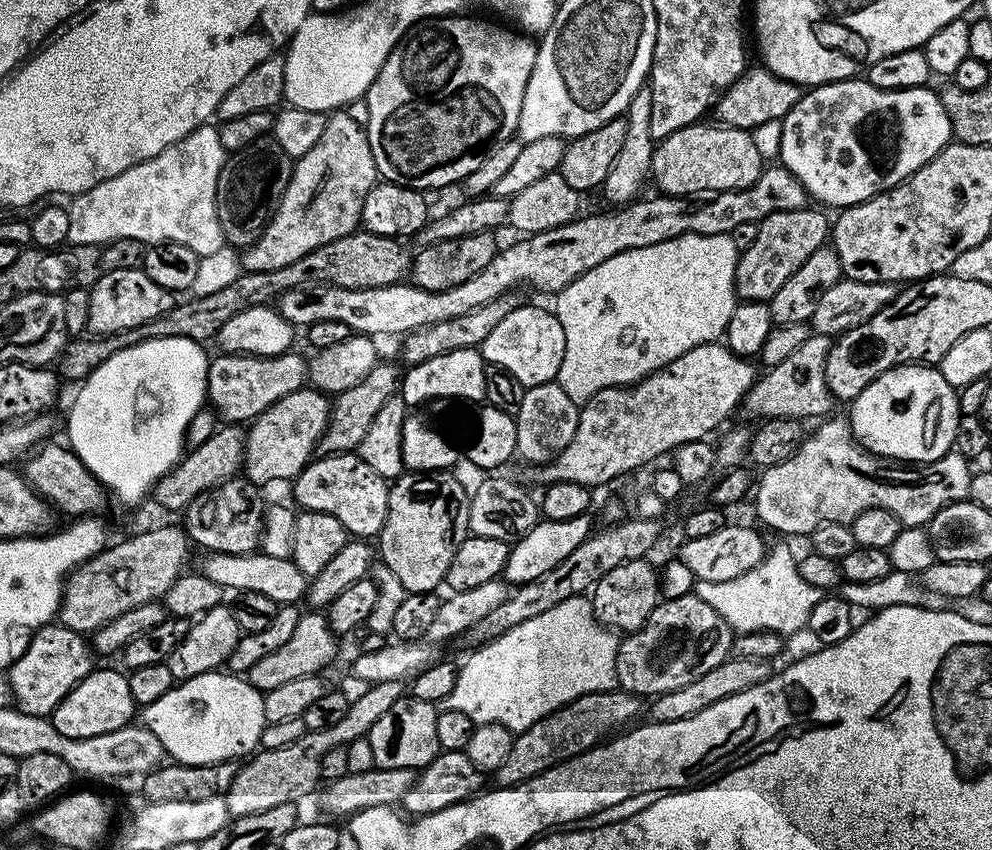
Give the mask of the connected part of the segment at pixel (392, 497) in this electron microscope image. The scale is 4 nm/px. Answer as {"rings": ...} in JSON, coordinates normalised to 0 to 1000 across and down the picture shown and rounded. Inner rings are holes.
{"rings":[[[452,553],[443,555],[408,554],[407,559],[391,575],[391,599],[389,614],[385,619],[381,639],[382,658],[389,666],[393,666],[395,674],[405,685],[408,698],[412,696],[440,696],[448,687],[450,671],[454,671],[454,661],[458,658],[458,647],[473,629],[472,625],[472,589],[473,575],[464,571],[464,565]]]}

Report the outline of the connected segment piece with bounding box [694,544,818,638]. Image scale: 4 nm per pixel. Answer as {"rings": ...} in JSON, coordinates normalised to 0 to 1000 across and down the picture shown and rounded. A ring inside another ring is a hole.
{"rings":[[[786,640],[775,648],[770,659],[760,671],[736,685],[702,684],[700,699],[715,713],[720,713],[724,722],[737,736],[739,745],[783,744],[797,751],[801,744],[810,744],[815,736],[817,718],[821,718],[825,698],[821,689],[814,687],[806,674],[803,655],[792,641]]]}

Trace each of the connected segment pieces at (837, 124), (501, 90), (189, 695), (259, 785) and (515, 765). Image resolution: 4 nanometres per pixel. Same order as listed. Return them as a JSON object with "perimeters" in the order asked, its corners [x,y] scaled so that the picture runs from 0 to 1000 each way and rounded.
{"perimeters":[[[[871,92],[816,102],[788,142],[785,192],[832,246],[859,245],[886,226],[896,226],[961,164],[958,139],[947,112],[938,105],[885,106]]],[[[461,16],[458,19],[438,19],[434,24],[428,24],[420,28],[418,33],[414,34],[403,46],[403,48],[401,48],[401,51],[399,51],[397,59],[389,68],[389,73],[385,78],[385,82],[381,86],[381,88],[379,88],[378,96],[372,101],[369,109],[369,116],[371,119],[371,124],[373,125],[373,144],[371,145],[369,154],[371,156],[371,166],[373,167],[373,176],[377,180],[377,195],[379,196],[379,201],[388,213],[390,213],[390,215],[400,216],[401,219],[409,219],[410,221],[418,221],[420,224],[432,224],[431,221],[452,221],[455,216],[456,220],[463,218],[464,213],[470,209],[470,205],[475,205],[477,200],[482,200],[482,195],[486,195],[486,191],[489,186],[491,186],[492,180],[495,179],[496,173],[498,173],[499,169],[505,169],[506,167],[515,165],[521,159],[520,149],[522,148],[522,139],[526,134],[526,115],[530,111],[530,96],[534,96],[534,87],[538,82],[541,53],[537,51],[537,48],[535,52],[535,49],[532,48],[535,46],[533,46],[531,41],[525,40],[523,36],[517,35],[515,32],[512,32],[513,34],[503,33],[500,28],[491,28],[488,24],[479,24],[476,19],[479,18]]],[[[225,789],[209,791],[208,793],[200,793],[200,798],[192,798],[191,800],[180,801],[167,816],[163,816],[163,821],[159,821],[159,826],[151,826],[144,829],[143,842],[145,838],[144,855],[151,859],[151,864],[155,864],[155,868],[159,868],[159,873],[163,873],[166,886],[178,899],[219,899],[225,894],[241,895],[243,892],[249,891],[251,887],[259,884],[262,869],[264,868],[264,859],[266,858],[266,815],[254,808],[249,799],[242,793],[227,793]]],[[[405,800],[381,802],[370,806],[366,812],[368,814],[352,827],[349,840],[335,854],[308,859],[304,868],[300,868],[300,873],[292,873],[292,878],[284,878],[280,882],[267,880],[251,888],[239,902],[236,920],[232,920],[232,929],[225,935],[231,961],[260,958],[264,953],[284,948],[284,944],[298,946],[305,936],[313,935],[315,931],[318,933],[324,921],[325,892],[332,882],[337,882],[337,878],[352,875],[370,866],[377,849],[381,849],[381,845],[385,845],[385,840],[389,840],[389,835],[393,835],[393,831],[397,831],[397,826],[401,826],[408,818],[409,805]]],[[[624,807],[615,812],[599,812],[595,816],[587,816],[587,821],[579,821],[579,826],[550,840],[528,861],[519,862],[514,887],[498,909],[499,926],[517,927],[534,915],[545,913],[567,896],[583,892],[588,885],[612,872],[622,859],[636,853],[636,847],[648,833],[650,836],[651,828],[646,820],[631,814]]]]}

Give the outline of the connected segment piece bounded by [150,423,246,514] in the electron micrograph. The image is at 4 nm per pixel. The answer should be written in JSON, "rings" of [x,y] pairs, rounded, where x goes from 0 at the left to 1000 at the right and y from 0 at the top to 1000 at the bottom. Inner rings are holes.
{"rings":[[[227,498],[225,501],[219,502],[216,511],[212,511],[212,515],[208,515],[208,520],[204,520],[204,525],[193,528],[189,534],[182,536],[176,551],[172,551],[161,566],[155,571],[151,580],[151,588],[154,588],[161,598],[166,598],[169,602],[184,604],[190,593],[200,586],[200,581],[204,581],[213,574],[219,574],[224,567],[235,564],[243,554],[246,544],[246,515],[248,508],[241,499]]]}

